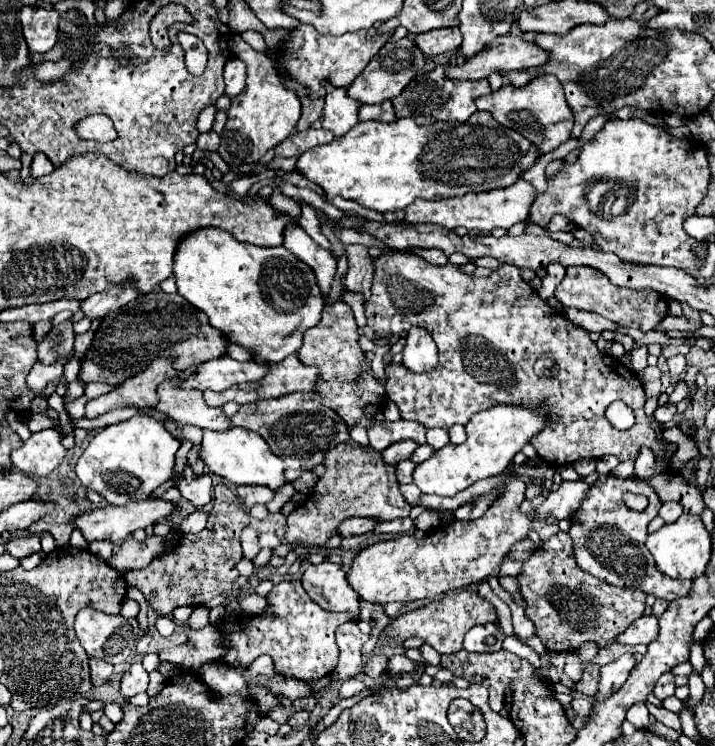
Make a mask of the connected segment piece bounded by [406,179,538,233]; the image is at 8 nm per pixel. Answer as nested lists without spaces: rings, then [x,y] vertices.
[[[518,179],[514,185],[506,189],[492,189],[484,193],[470,193],[462,197],[452,197],[452,199],[440,199],[440,201],[426,201],[426,199],[416,199],[406,207],[406,219],[410,223],[438,223],[448,229],[456,227],[466,227],[468,231],[484,231],[490,233],[496,227],[510,229],[514,223],[520,223],[528,219],[530,205],[536,199],[536,189],[526,183],[524,179]]]

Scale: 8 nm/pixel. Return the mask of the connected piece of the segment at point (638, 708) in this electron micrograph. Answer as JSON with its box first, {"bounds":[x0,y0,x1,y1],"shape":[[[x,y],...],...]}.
{"bounds":[628,703,650,729],"shape":[[[636,703],[628,709],[628,721],[636,727],[636,729],[646,729],[650,723],[648,723],[648,709],[646,709],[646,703]]]}

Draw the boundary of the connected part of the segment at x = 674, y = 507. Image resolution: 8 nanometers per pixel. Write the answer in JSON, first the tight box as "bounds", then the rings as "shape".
{"bounds":[660,501,682,523],"shape":[[[666,501],[666,503],[660,507],[660,517],[664,519],[664,523],[676,521],[680,515],[682,515],[682,505],[676,503],[676,501]]]}

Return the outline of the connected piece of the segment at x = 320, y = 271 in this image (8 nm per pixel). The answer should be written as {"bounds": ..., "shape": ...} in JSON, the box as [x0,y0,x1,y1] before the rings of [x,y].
{"bounds":[284,223,336,295],"shape":[[[288,223],[288,227],[284,229],[284,247],[314,269],[322,293],[328,295],[330,283],[336,275],[336,259],[332,257],[332,253],[314,243],[312,237],[300,225],[294,223]]]}

